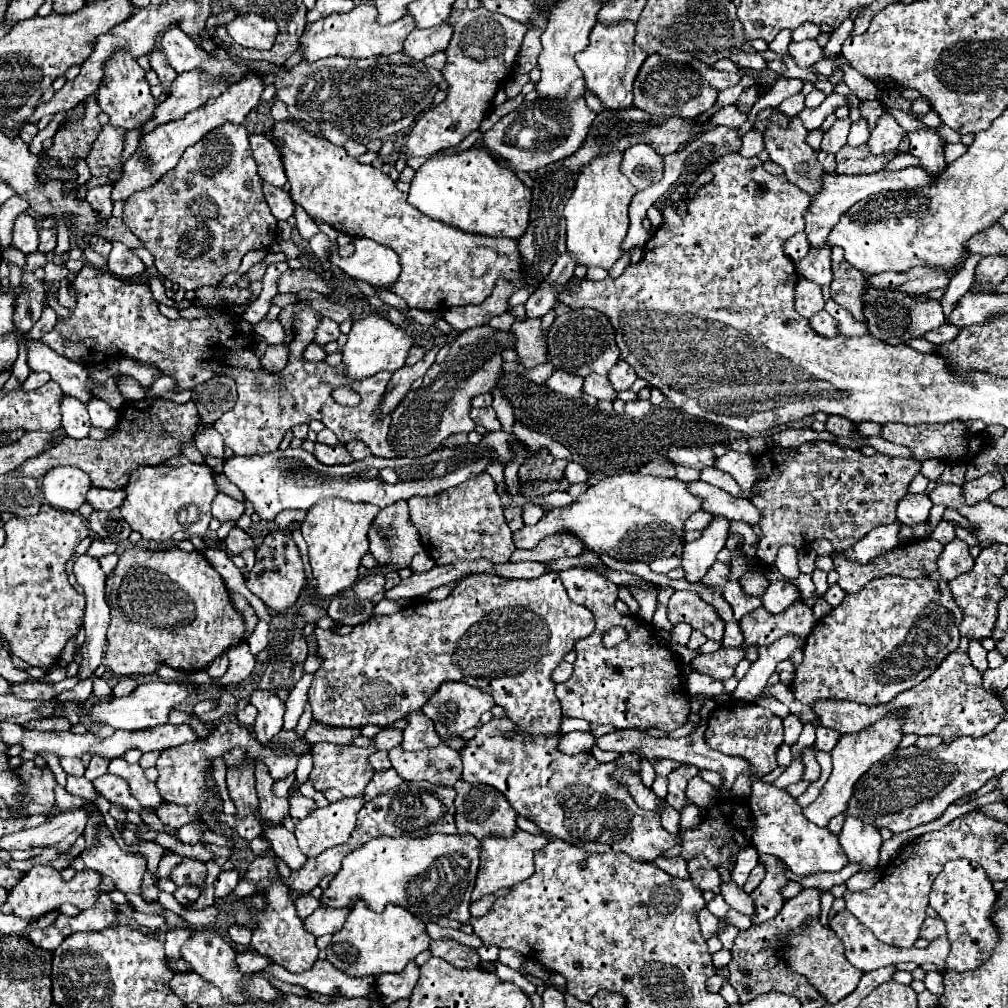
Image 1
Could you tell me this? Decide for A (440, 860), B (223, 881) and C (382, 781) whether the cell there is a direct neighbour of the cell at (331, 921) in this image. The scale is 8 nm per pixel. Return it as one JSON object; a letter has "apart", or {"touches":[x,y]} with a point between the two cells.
{"A":{"touches":[334,907]},"B":"apart","C":"apart"}

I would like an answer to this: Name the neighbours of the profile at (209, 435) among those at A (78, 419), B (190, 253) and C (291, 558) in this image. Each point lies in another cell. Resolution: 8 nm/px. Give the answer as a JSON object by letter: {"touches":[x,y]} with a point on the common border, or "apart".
{"A":"apart","B":"apart","C":"apart"}

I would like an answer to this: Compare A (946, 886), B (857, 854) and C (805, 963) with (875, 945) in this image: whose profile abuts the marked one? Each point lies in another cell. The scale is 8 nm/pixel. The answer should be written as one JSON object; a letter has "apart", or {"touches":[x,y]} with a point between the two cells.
{"A":{"touches":[948,951]},"B":"apart","C":{"touches":[844,950]}}

